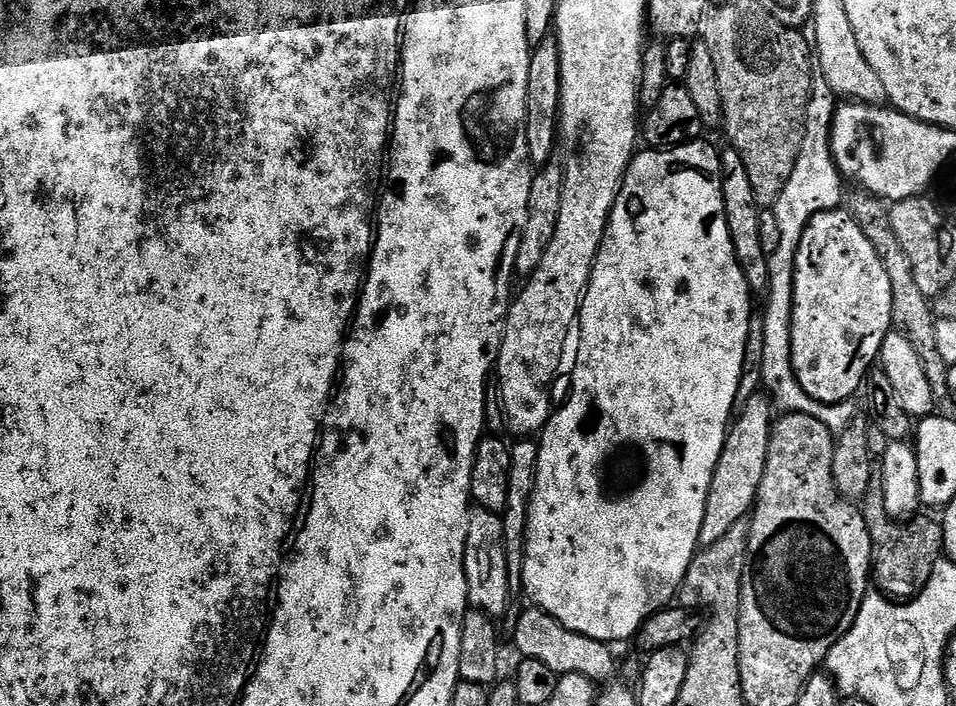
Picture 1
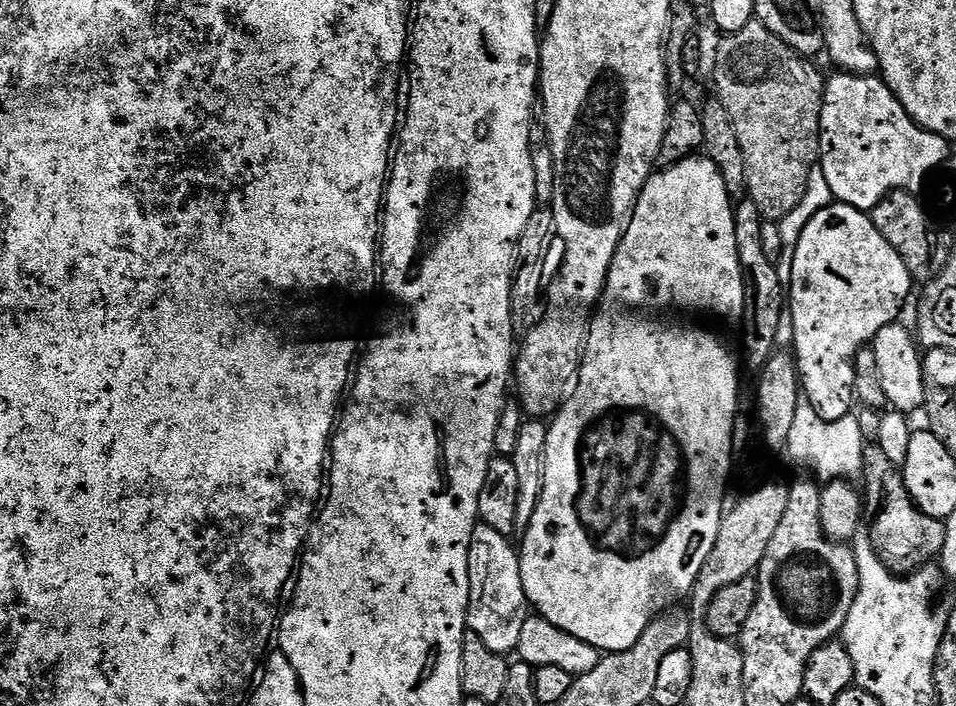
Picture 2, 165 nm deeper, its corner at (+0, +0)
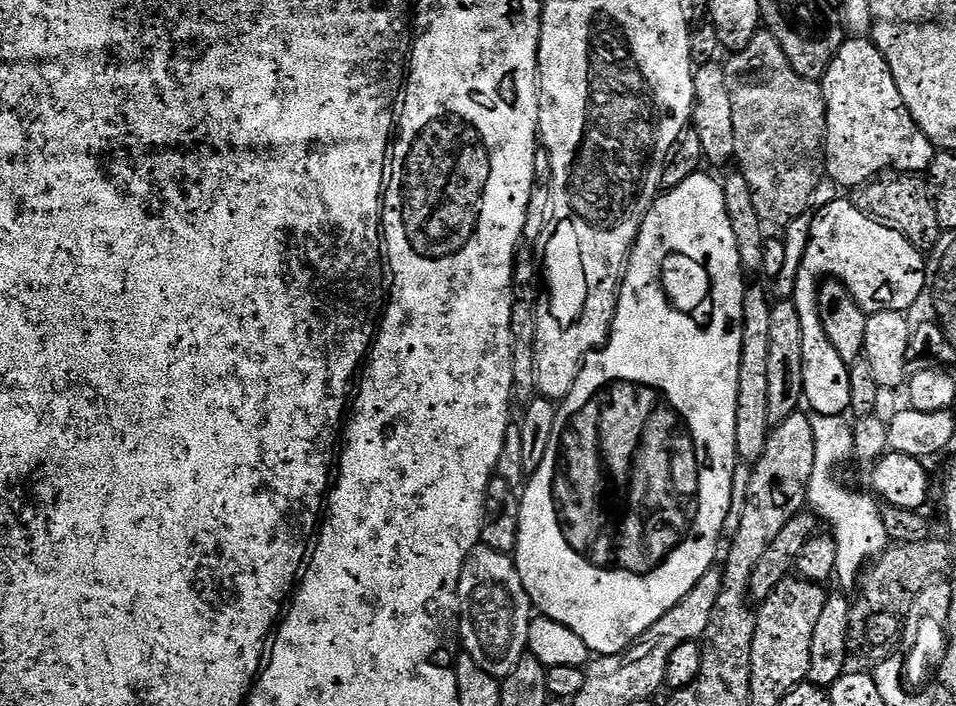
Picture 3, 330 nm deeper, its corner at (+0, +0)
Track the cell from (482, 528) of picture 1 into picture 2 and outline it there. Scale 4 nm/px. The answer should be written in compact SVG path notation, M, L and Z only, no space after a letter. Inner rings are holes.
M480 522L472 532L468 551L470 598L467 631L478 634L490 650L501 654L516 652L522 622L526 622L530 615L528 595L522 586L520 558L514 544L512 548L512 542L509 537L498 534L498 530Z

